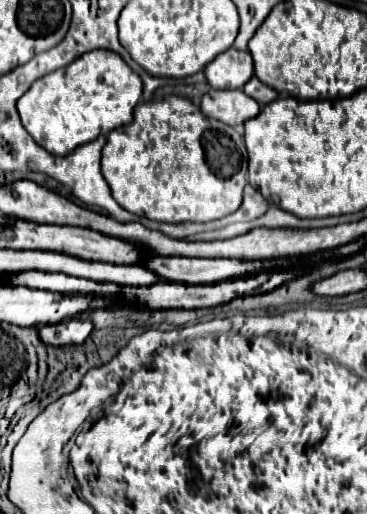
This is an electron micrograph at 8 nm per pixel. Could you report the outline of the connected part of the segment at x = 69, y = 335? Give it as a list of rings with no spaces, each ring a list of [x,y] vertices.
[[[69,319],[69,321],[63,321],[63,323],[39,327],[39,339],[45,345],[51,345],[51,347],[79,345],[79,343],[83,343],[89,337],[91,329],[93,329],[91,321]]]

